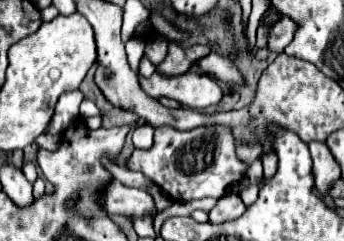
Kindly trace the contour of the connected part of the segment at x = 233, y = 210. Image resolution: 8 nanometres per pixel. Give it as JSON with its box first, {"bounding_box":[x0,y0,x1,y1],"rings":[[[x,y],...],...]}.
{"bounding_box":[210,195,246,223],"rings":[[[228,195],[222,197],[216,207],[210,211],[210,221],[212,223],[224,223],[224,221],[234,221],[246,211],[244,201],[238,195]]]}

